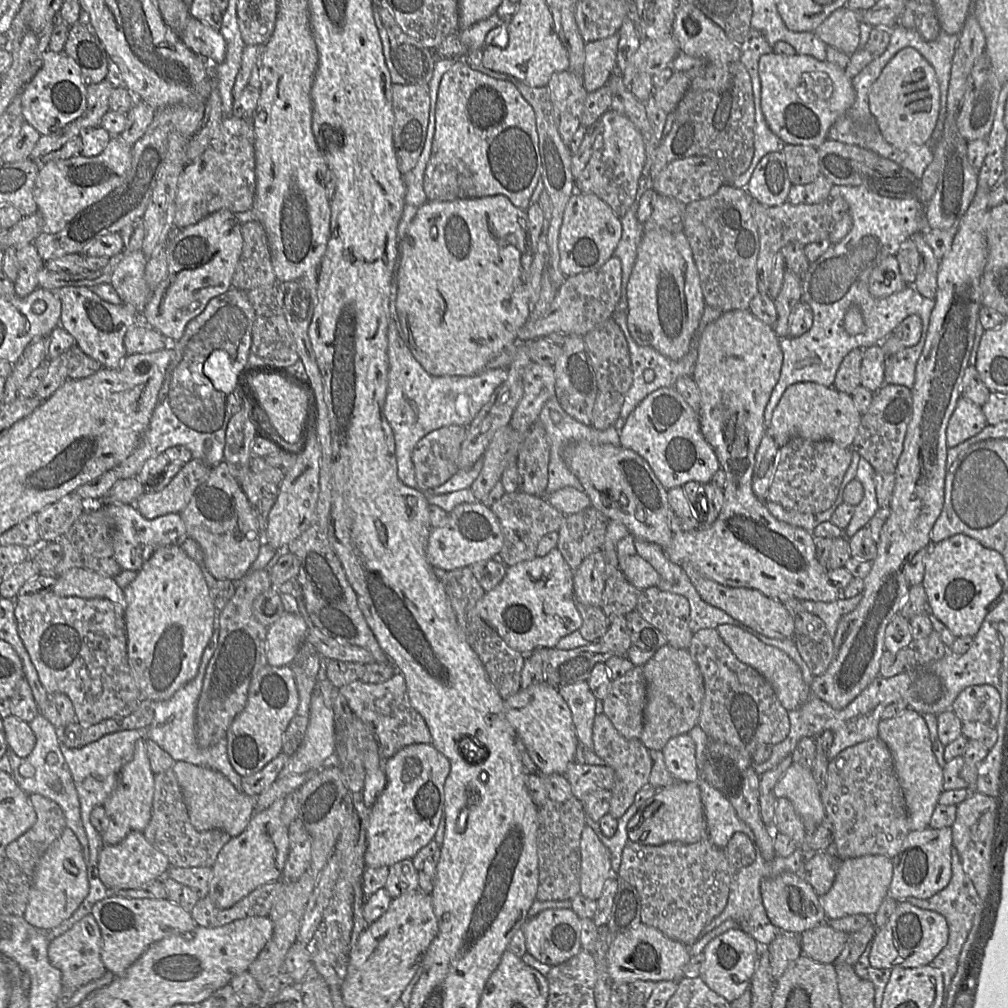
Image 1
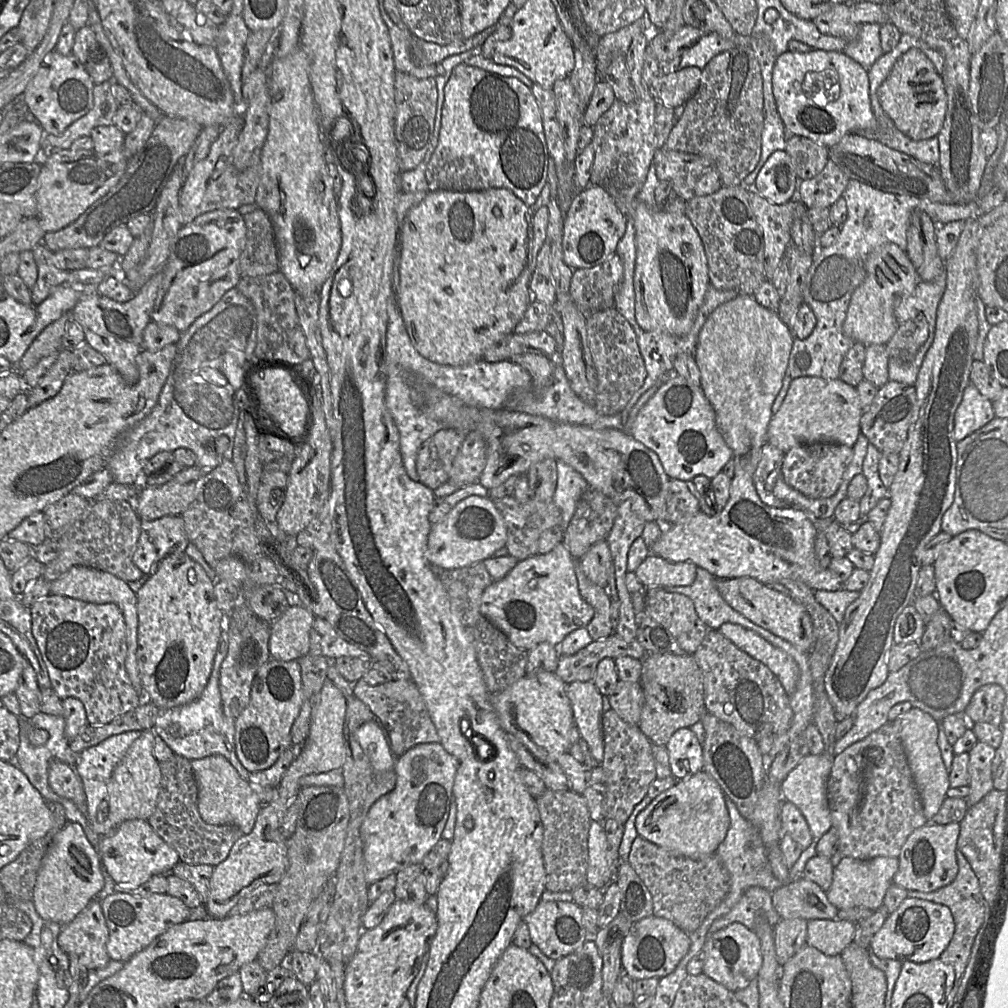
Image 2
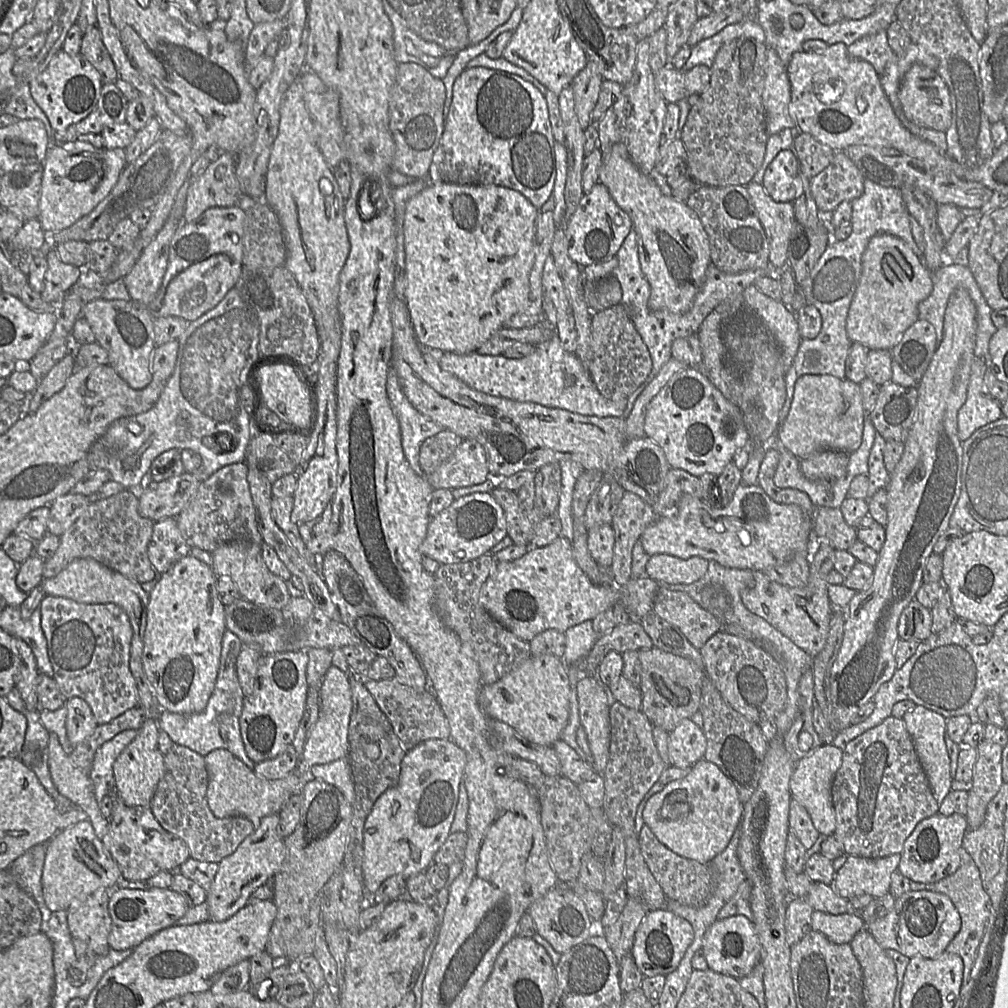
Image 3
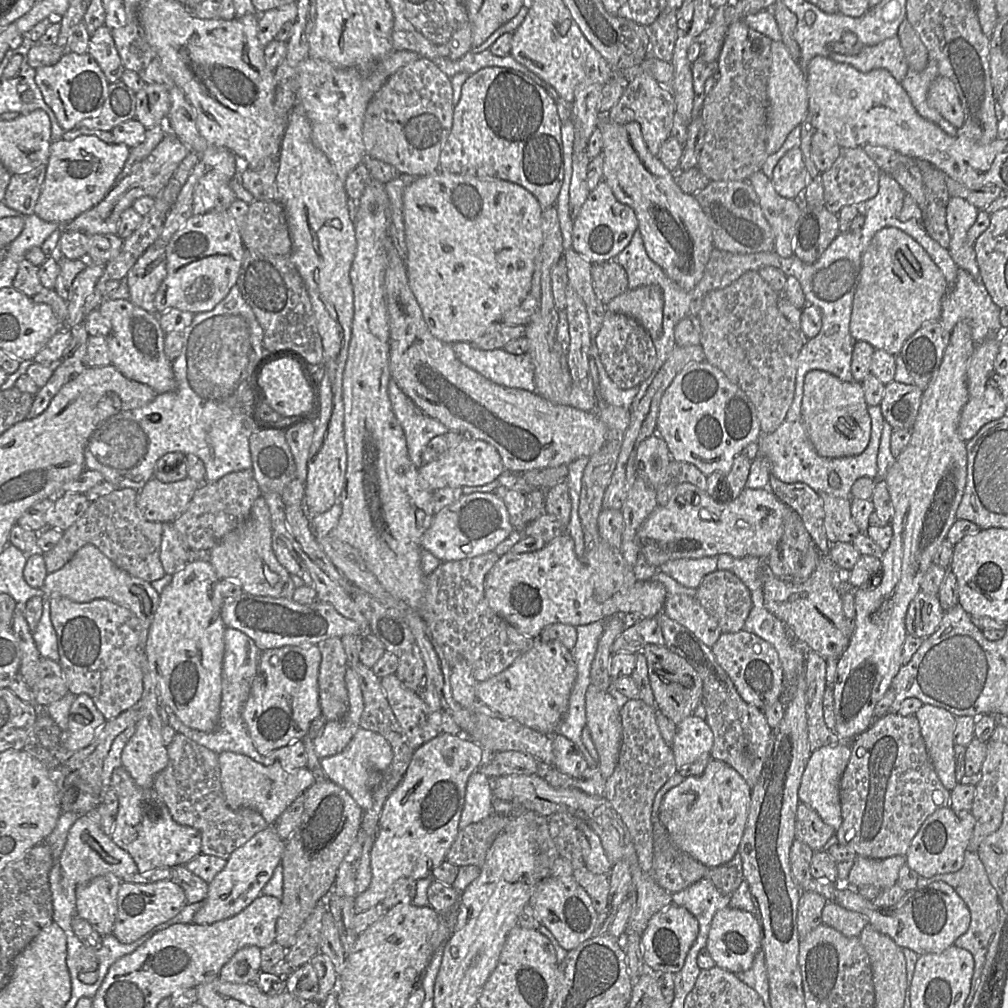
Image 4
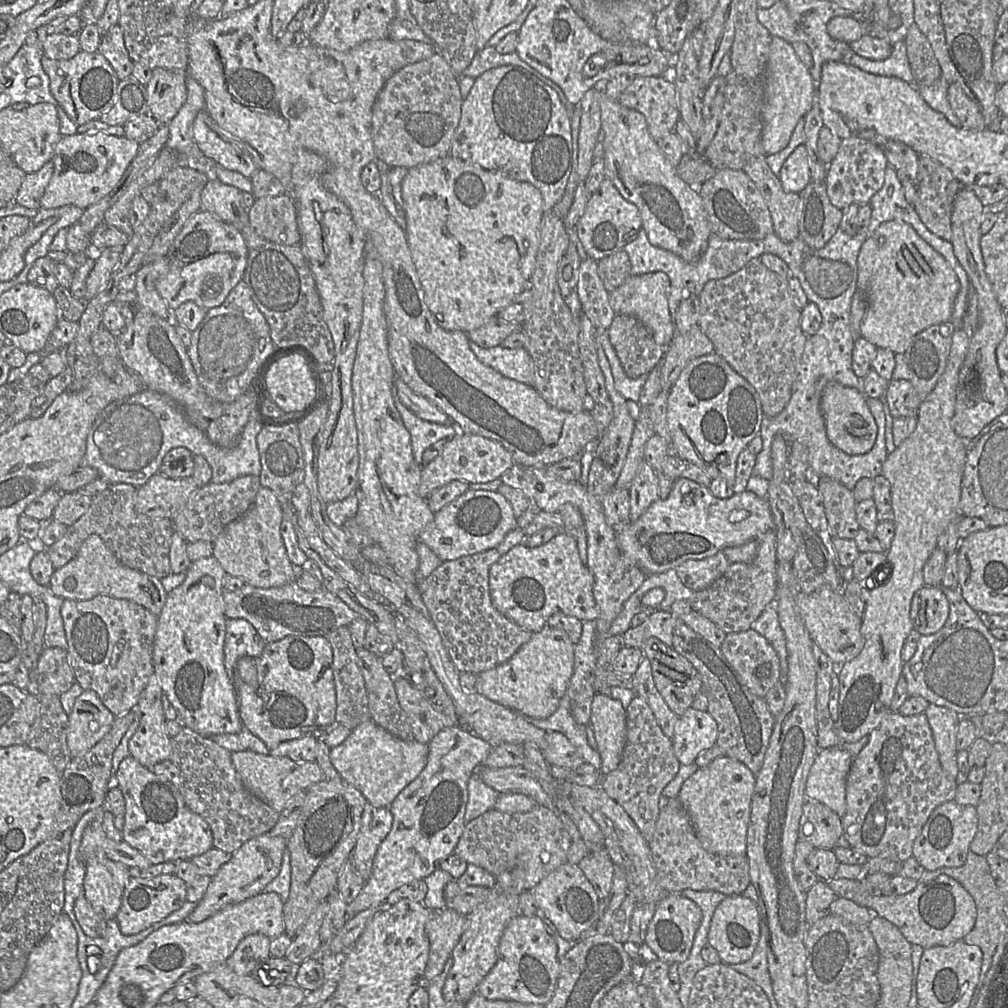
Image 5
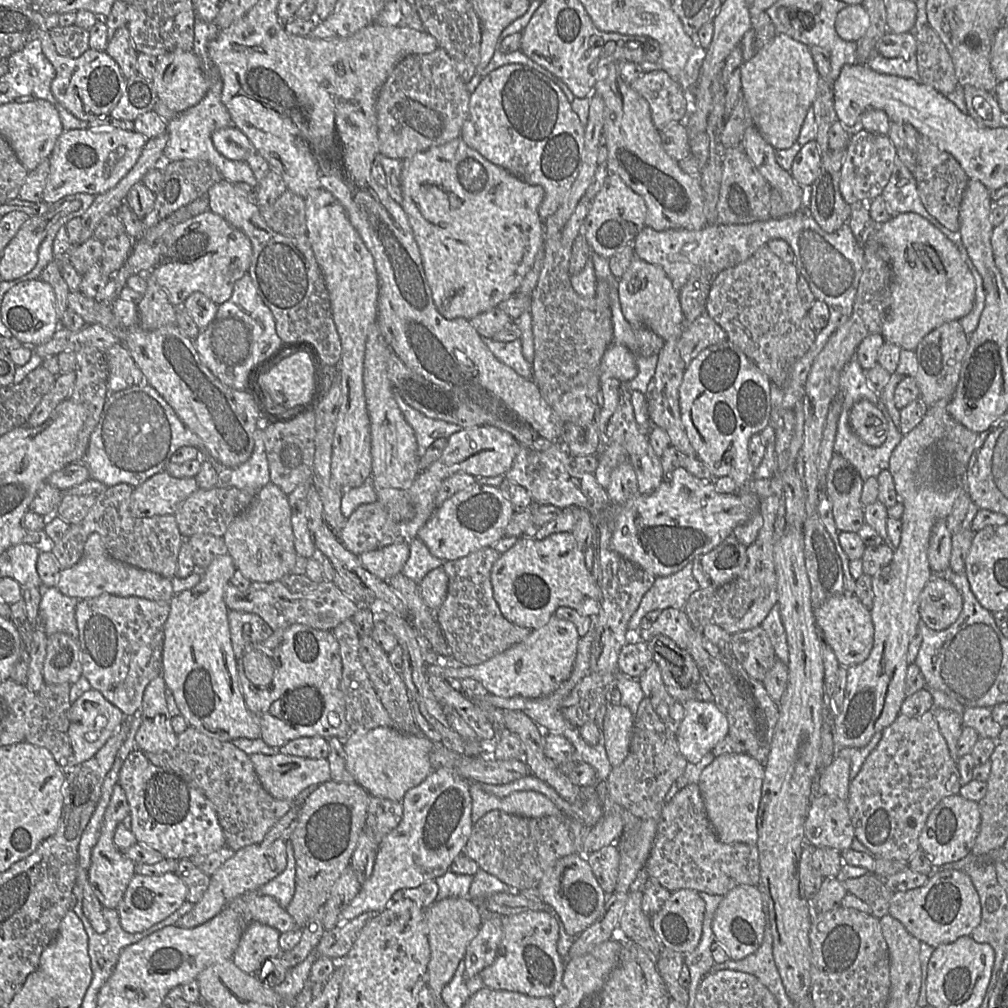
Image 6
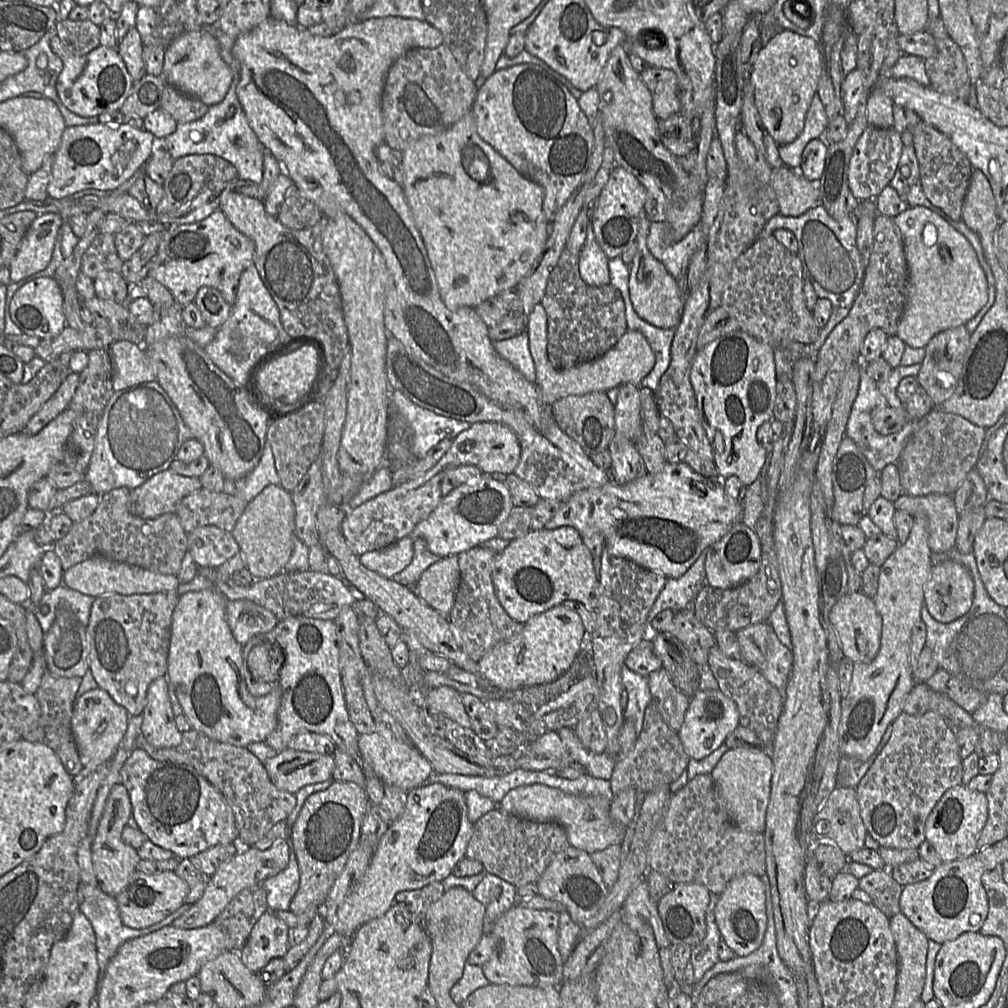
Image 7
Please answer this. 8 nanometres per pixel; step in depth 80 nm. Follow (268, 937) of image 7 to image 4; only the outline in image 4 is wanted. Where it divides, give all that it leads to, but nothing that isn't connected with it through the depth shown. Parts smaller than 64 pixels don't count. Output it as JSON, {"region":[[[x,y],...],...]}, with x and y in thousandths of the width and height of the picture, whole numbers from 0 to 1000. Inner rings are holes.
{"region":[[[244,938],[236,942],[220,959],[216,970],[227,975],[250,975],[259,961],[259,940]]]}

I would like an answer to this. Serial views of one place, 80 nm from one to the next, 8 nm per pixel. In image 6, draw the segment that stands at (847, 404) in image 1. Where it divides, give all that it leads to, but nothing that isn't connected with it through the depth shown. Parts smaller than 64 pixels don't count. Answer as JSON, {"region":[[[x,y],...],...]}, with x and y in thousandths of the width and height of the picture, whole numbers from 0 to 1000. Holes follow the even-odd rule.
{"region":[[[861,397],[847,401],[842,417],[845,427],[858,440],[870,443],[879,437],[881,425],[875,409]]]}

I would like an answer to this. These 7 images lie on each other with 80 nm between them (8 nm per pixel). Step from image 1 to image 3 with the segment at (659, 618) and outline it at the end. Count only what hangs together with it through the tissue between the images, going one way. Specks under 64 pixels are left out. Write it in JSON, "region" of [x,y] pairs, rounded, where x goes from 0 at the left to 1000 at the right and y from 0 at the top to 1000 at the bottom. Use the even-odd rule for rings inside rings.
{"region":[[[655,582],[651,588],[648,607],[673,622],[691,644],[719,620],[681,588],[659,582]]]}

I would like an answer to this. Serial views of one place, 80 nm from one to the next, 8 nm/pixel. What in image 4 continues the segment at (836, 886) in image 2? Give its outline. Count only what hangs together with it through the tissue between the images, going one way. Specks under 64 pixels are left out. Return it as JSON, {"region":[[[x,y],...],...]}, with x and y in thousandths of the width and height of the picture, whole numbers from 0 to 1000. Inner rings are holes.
{"region":[[[895,848],[874,853],[850,850],[846,854],[839,876],[830,873],[828,877],[841,878],[848,882],[867,878],[877,883],[889,877],[892,863],[897,857],[898,849]]]}

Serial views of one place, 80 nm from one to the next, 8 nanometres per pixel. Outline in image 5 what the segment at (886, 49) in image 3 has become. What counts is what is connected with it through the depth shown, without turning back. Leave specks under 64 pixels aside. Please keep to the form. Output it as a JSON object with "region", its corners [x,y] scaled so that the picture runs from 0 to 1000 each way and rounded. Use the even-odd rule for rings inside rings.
{"region":[[[896,41],[885,44],[883,56],[877,60],[866,60],[845,54],[836,63],[843,63],[864,73],[888,76],[900,82],[907,81]]]}

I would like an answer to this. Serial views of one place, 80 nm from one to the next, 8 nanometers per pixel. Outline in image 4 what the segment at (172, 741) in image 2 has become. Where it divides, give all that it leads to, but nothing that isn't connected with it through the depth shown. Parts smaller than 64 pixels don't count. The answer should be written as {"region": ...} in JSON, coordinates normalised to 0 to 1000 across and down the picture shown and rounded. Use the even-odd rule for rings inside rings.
{"region":[[[224,622],[220,658],[220,690],[218,712],[215,721],[208,726],[193,724],[183,719],[171,706],[168,710],[167,718],[174,723],[175,727],[184,729],[215,748],[222,745],[238,747],[258,757],[261,749],[256,747],[245,726],[240,713],[240,703],[246,693],[250,674],[254,670],[259,647],[252,636],[243,628],[232,623]]]}

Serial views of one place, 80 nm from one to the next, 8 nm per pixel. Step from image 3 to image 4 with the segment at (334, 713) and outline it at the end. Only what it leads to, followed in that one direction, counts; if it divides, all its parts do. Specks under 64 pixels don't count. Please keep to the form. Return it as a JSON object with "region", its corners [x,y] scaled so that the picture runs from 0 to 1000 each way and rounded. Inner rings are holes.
{"region":[[[350,663],[344,664],[342,676],[346,693],[343,708],[336,714],[323,716],[318,727],[310,734],[316,753],[337,747],[357,722],[356,715],[361,698],[354,670]]]}

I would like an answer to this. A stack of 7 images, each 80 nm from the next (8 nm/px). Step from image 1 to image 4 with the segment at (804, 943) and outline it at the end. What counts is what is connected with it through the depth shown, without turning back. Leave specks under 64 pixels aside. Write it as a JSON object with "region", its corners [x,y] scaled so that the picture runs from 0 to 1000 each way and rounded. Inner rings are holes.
{"region":[[[822,894],[815,904],[814,911],[815,917],[829,922],[839,930],[852,930],[862,915],[858,908]]]}

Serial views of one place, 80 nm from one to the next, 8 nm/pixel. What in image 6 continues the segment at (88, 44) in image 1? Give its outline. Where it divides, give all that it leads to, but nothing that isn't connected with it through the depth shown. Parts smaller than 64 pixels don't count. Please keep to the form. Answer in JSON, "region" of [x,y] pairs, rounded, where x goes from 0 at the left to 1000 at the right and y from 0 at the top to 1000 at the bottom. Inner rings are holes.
{"region":[[[125,26],[115,30],[112,37],[108,39],[104,52],[115,61],[125,78],[137,74],[137,52]]]}

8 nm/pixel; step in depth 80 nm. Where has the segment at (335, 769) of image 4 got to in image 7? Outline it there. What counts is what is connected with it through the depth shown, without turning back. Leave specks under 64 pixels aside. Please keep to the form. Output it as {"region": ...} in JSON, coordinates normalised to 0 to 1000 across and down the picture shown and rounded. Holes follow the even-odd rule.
{"region":[[[388,727],[357,728],[355,741],[358,760],[363,770],[370,768],[382,778],[396,781],[401,785],[407,785],[420,779],[431,766],[428,757],[407,735],[395,734]]]}

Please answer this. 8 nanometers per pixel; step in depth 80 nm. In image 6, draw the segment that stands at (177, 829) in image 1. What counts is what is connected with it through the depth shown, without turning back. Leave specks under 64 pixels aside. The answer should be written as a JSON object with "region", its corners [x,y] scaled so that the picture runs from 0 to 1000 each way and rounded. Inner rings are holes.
{"region":[[[188,720],[177,729],[174,743],[169,746],[144,747],[154,760],[180,764],[185,768],[210,798],[220,820],[223,838],[232,844],[249,837],[258,837],[264,826],[287,805],[292,795],[277,794],[269,790],[259,779],[245,747],[235,742],[230,735],[209,732]]]}

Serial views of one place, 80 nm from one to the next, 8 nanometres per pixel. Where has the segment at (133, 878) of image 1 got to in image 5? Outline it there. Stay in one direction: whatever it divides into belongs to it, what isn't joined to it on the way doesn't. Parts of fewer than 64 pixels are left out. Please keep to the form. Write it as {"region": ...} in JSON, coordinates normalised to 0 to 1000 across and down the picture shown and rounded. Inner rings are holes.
{"region":[[[127,749],[113,767],[112,779],[119,782],[124,794],[122,834],[138,843],[150,857],[188,853],[211,841],[208,819],[188,803],[176,780],[164,770],[153,768]]]}

